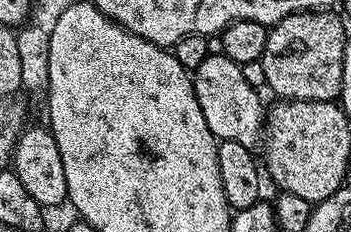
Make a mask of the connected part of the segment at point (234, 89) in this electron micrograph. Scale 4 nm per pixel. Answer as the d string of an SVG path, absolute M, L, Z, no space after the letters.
M220 51L210 52L199 67L192 70L193 97L199 99L199 111L203 111L203 119L207 119L207 127L211 127L214 138L218 142L238 141L253 147L262 140L265 123L266 106L261 106L262 94L243 79L240 65L236 65L230 57Z

